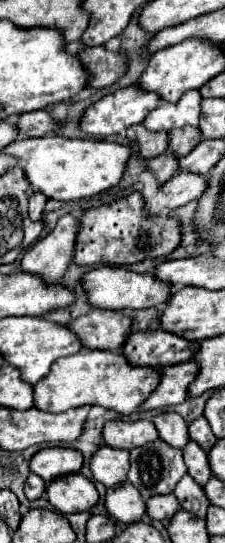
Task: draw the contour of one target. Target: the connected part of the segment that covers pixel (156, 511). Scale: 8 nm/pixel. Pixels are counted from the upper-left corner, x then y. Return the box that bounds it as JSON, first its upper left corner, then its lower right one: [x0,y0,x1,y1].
[146,494,180,520]

